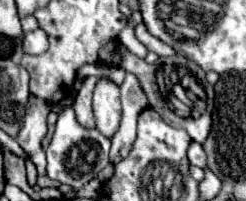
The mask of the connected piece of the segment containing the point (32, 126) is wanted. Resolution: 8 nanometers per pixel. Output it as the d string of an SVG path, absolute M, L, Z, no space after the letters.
M29 96L29 102L25 106L23 128L17 134L19 146L25 150L27 160L31 160L37 166L39 176L45 176L45 150L41 146L45 134L47 134L47 114L49 114L49 104L41 102L39 98Z

